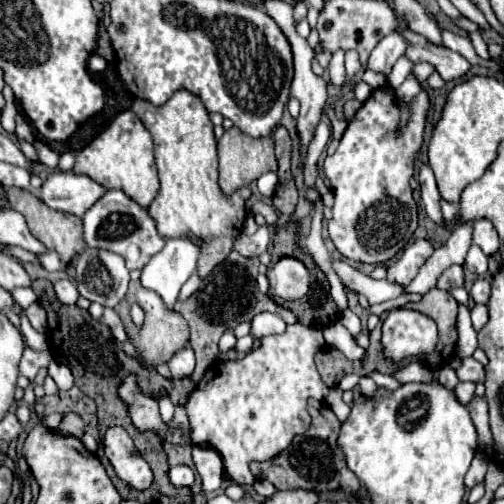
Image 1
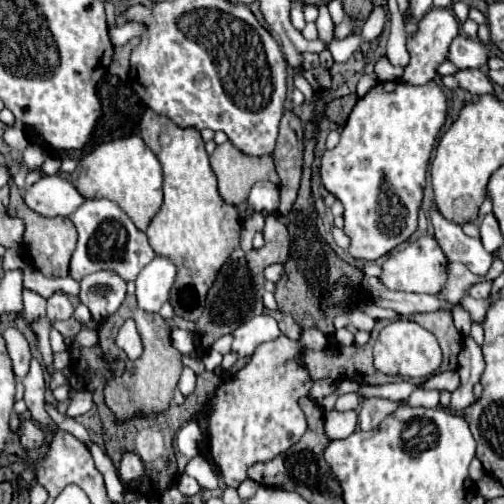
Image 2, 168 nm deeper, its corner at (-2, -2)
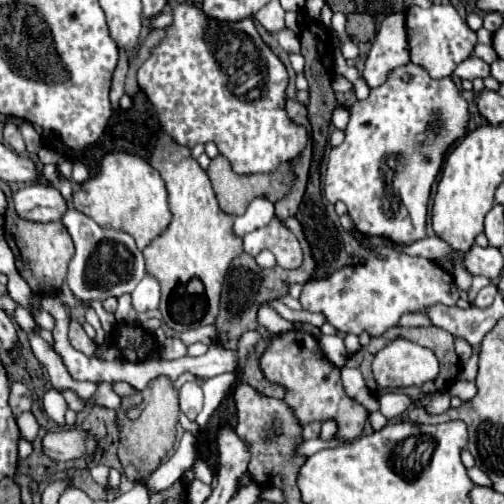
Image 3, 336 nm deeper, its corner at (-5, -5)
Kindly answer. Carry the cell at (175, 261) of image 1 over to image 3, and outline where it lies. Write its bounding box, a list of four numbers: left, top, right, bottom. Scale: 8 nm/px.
[131,274,161,312]

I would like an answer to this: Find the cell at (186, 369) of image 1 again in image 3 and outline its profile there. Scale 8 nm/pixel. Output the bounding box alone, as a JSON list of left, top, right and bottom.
[179,382,203,420]

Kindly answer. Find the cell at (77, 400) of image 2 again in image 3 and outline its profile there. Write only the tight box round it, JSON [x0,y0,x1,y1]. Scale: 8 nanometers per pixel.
[93,382,121,410]

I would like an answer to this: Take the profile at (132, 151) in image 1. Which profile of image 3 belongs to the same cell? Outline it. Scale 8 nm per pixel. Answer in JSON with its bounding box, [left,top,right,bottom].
[73,152,171,250]

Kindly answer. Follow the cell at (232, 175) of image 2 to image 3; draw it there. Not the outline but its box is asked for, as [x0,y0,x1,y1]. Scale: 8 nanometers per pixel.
[207,156,293,214]

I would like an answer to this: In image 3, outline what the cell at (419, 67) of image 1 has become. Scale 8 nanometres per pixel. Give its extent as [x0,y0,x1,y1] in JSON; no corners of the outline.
[453,58,491,80]

